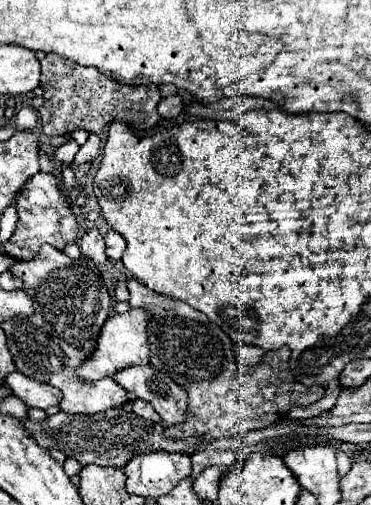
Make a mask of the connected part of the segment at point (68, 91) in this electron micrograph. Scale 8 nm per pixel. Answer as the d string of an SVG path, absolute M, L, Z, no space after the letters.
M45 55L45 59L41 59L41 87L45 105L39 109L39 119L43 133L49 137L69 135L75 129L101 135L113 121L129 125L137 131L147 131L159 121L159 85L135 85L133 89L133 85L115 83L97 69L77 65L75 61L59 55Z

